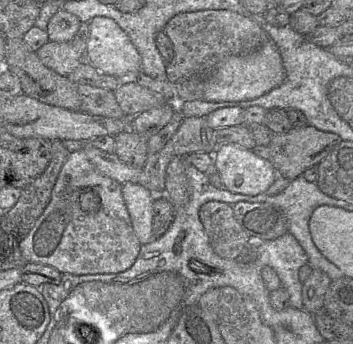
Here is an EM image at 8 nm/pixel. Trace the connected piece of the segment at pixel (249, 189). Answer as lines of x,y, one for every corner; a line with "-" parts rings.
235,144
219,145
213,157
225,188
236,194
265,193
277,177
270,161

